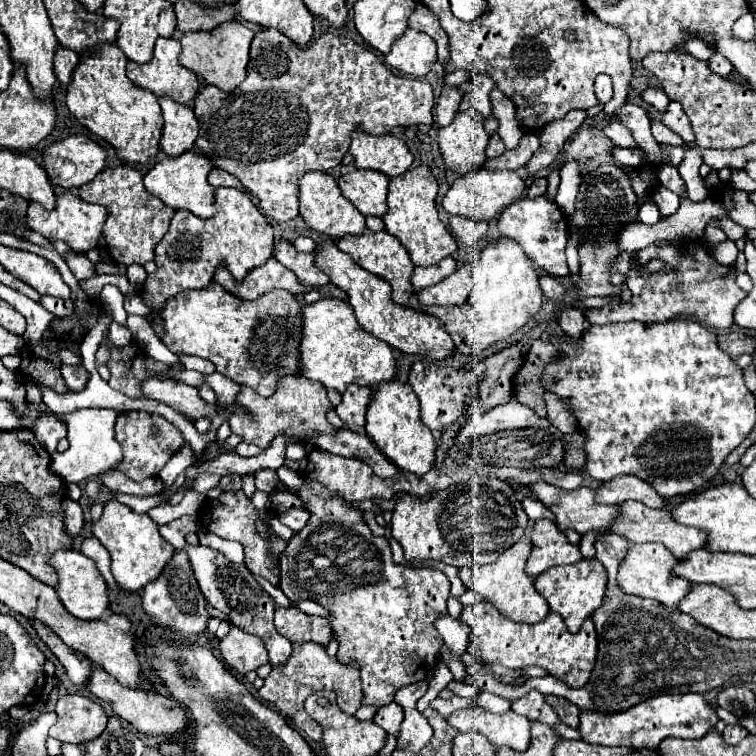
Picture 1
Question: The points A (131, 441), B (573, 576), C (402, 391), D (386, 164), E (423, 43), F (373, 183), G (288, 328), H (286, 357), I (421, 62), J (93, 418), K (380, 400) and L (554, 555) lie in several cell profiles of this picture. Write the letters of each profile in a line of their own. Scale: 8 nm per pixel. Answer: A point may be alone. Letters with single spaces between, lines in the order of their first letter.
A
B
C K
D
E I
F
G H
J
L

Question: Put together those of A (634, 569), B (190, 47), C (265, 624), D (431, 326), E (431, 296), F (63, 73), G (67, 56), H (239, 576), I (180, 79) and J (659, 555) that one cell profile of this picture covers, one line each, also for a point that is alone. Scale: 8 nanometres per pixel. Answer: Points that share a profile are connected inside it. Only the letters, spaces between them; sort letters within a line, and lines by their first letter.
A J
B
C H
D
E
F G
I

